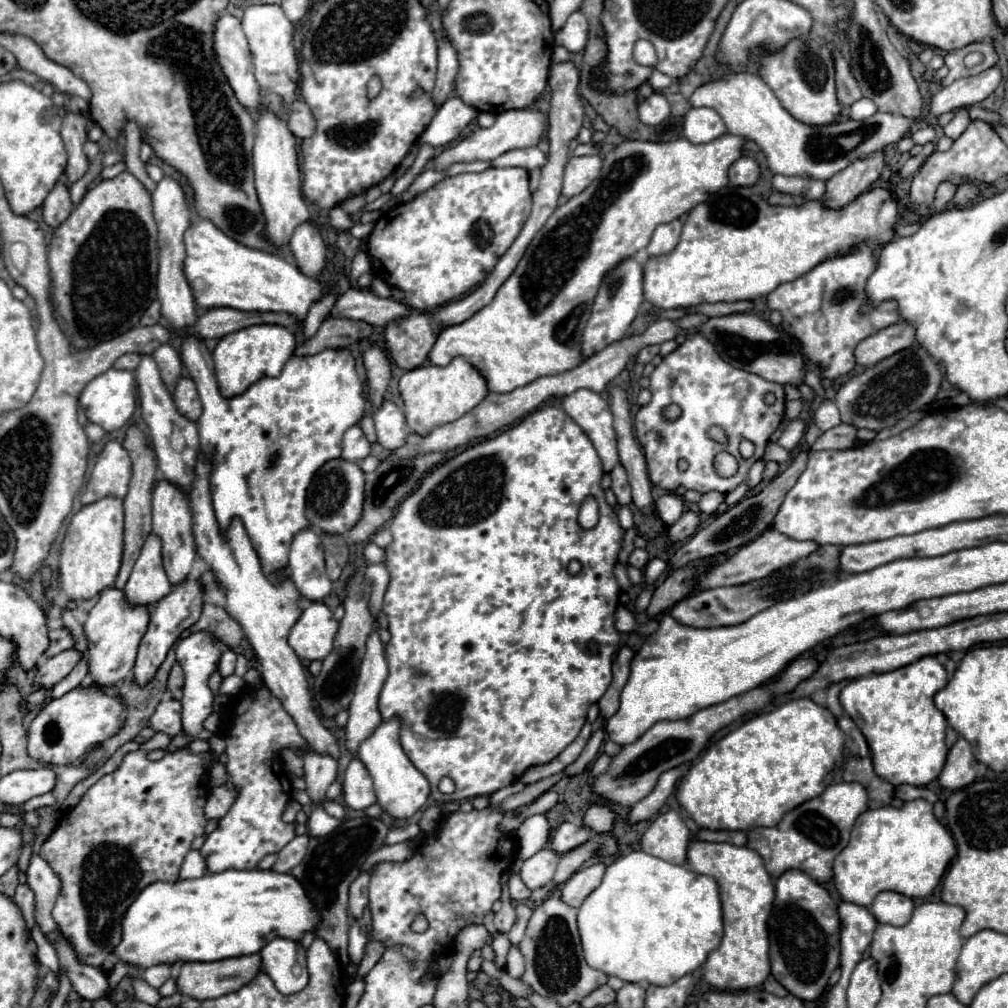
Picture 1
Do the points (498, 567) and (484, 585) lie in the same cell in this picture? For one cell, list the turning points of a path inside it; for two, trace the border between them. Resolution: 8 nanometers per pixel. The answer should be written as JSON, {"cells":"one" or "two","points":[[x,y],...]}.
{"cells":"one","points":[[493,576]]}

